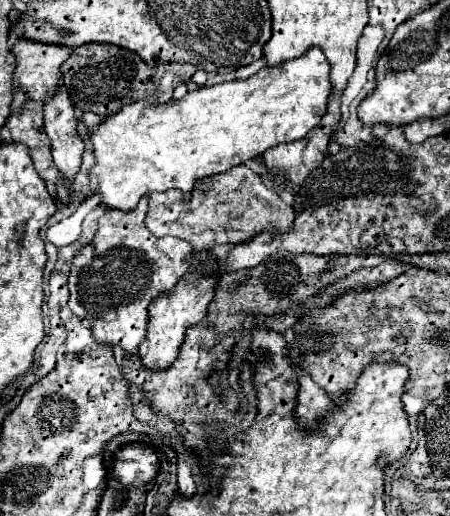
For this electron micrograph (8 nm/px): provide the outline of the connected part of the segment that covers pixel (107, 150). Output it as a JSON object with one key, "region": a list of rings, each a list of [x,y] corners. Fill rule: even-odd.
{"region":[[[314,47],[298,59],[284,61],[276,67],[266,65],[244,81],[234,79],[212,87],[200,87],[198,91],[186,93],[180,101],[170,101],[164,105],[134,101],[126,105],[122,111],[110,115],[90,133],[96,155],[96,165],[92,167],[90,175],[98,177],[98,193],[102,195],[102,203],[106,203],[110,209],[130,211],[140,201],[140,197],[152,191],[162,193],[174,187],[180,189],[186,199],[190,199],[198,179],[224,173],[234,165],[242,165],[248,159],[260,157],[266,149],[280,143],[302,139],[320,123],[322,115],[326,113],[326,105],[332,93],[328,73],[328,59],[318,47]]]}

